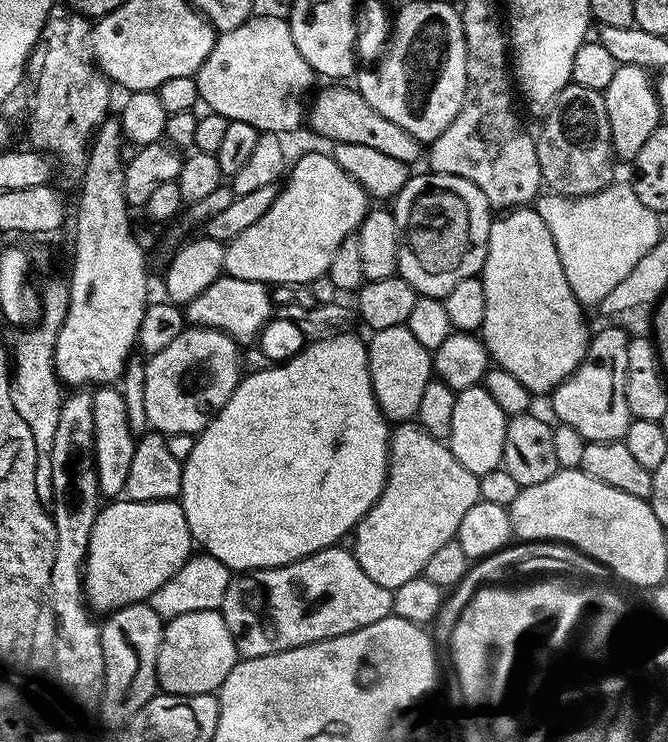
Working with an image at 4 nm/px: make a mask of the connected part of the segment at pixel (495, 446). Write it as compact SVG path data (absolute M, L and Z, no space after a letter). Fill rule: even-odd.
M483 386L467 388L456 393L454 418L450 421L450 434L446 441L448 449L470 470L470 474L481 477L490 474L490 470L501 467L504 462L506 446L506 426L508 416L502 406L495 402Z

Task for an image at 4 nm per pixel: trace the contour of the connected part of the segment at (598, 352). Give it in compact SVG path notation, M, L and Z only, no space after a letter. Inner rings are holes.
M606 328L595 333L579 367L550 393L556 420L573 427L585 442L623 440L634 418L630 406L626 406L626 346L629 339L629 333L620 328Z

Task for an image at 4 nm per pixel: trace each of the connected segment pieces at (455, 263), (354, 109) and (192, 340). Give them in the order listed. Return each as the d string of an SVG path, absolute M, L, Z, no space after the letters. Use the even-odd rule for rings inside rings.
M424 170L421 176L409 175L404 189L394 198L394 215L396 225L400 228L400 249L398 250L398 274L412 289L421 296L445 297L462 282L471 276L479 277L487 258L487 239L490 238L491 224L494 219L486 194L461 176L442 174Z
M328 86L324 88L312 100L312 109L307 109L306 120L312 123L312 128L320 136L325 136L328 142L341 144L357 144L358 146L370 146L382 150L382 154L390 154L390 158L398 158L403 164L415 165L416 159L421 159L422 144L415 140L402 126L394 126L390 118L382 118L366 98L355 87ZM421 148L421 152L420 152Z
M192 326L178 334L165 349L149 355L144 365L149 429L168 436L203 432L240 385L239 350L237 341L225 332Z

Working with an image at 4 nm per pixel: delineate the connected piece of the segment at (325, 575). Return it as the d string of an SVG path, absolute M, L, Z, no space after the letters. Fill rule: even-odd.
M333 546L315 549L306 558L277 568L258 568L233 575L218 611L224 616L226 626L230 626L237 653L253 660L374 626L374 622L382 622L382 618L393 615L392 594L393 589L378 586L378 582L374 582L374 578L358 566L355 555L349 549L347 552L344 546Z

